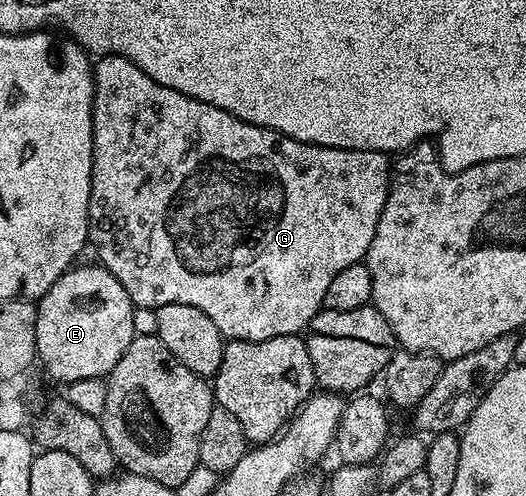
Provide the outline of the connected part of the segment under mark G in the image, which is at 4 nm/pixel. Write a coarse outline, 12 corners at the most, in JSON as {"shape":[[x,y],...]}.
{"shape":[[92,67],[89,242],[135,308],[298,335],[391,156]]}

